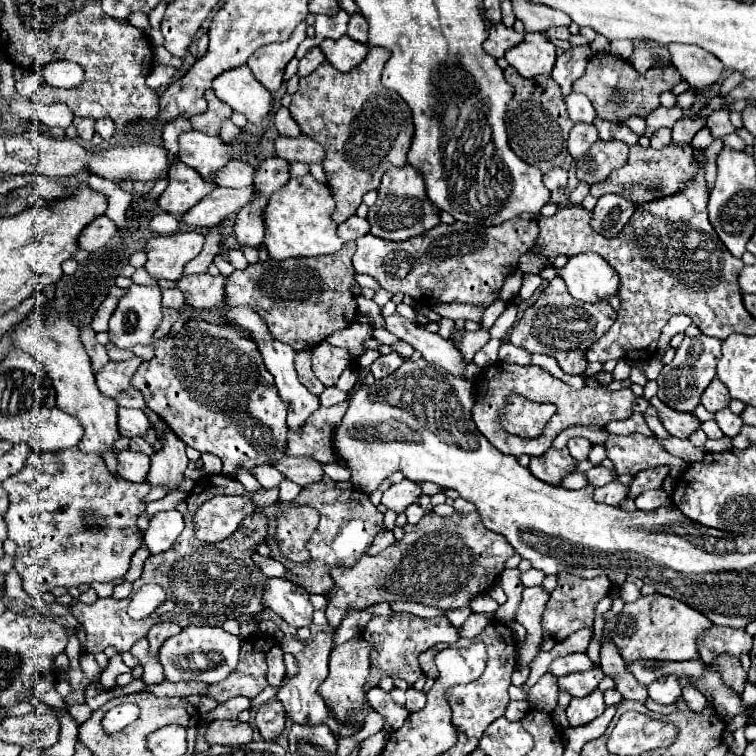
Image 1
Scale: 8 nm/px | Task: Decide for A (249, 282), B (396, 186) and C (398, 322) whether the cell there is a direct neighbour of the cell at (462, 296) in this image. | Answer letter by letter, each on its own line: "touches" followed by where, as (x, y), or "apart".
A: touches (352, 256)
B: touches (405, 240)
C: apart

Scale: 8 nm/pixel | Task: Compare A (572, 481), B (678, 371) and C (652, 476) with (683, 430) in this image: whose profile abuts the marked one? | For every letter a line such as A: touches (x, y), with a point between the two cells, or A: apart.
A: apart
B: touches (671, 406)
C: apart

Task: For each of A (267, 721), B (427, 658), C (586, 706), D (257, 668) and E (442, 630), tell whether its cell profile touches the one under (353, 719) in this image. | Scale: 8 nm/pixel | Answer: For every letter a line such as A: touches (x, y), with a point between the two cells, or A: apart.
A: apart
B: apart
C: apart
D: apart
E: touches (369, 661)

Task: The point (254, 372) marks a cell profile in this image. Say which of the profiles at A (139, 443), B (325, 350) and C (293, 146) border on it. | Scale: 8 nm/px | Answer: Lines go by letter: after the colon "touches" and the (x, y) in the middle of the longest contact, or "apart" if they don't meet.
A: apart
B: apart
C: apart

